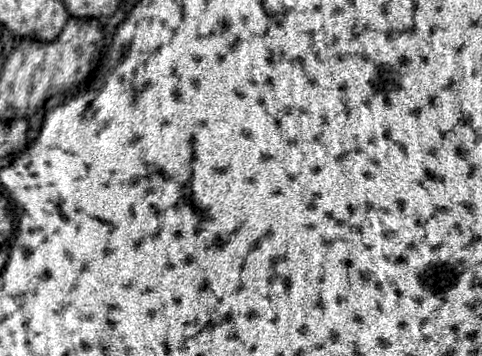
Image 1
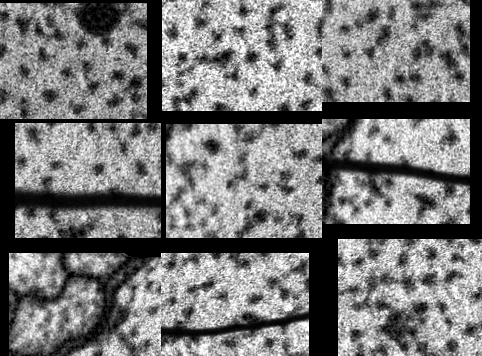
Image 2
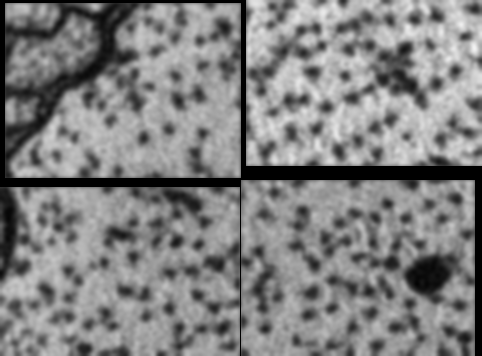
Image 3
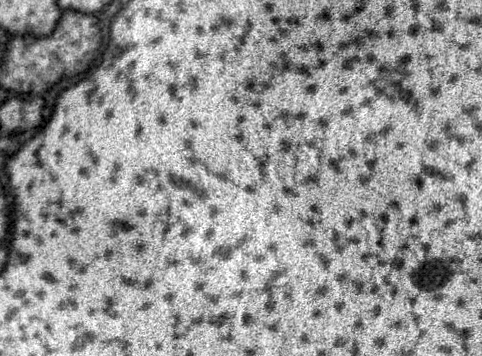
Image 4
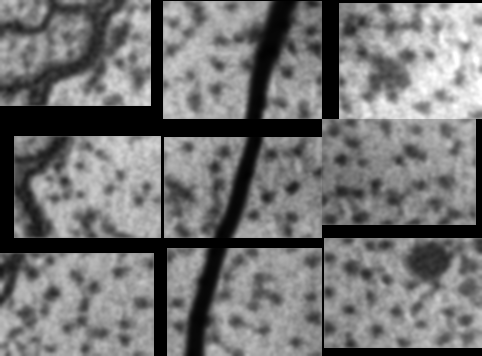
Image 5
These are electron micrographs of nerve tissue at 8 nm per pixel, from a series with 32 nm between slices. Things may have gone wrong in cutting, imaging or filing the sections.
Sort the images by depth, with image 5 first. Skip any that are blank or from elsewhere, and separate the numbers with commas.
5, 1, 2, 4, 3

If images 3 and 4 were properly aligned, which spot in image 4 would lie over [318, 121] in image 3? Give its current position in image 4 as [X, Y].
[313, 136]

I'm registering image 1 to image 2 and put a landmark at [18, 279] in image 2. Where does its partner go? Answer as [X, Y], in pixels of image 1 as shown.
[19, 18]

